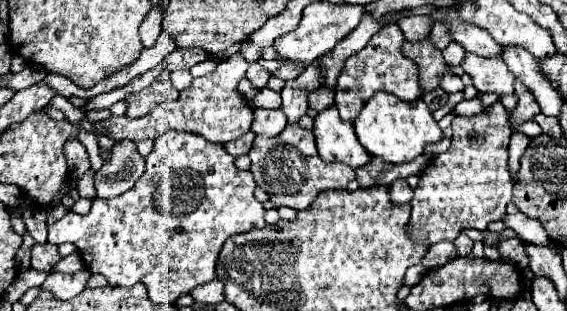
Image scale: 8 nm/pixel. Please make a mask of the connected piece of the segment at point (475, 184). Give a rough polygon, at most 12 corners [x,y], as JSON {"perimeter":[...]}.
{"perimeter":[[503,103],[455,117],[409,201],[427,245],[487,229],[513,185]]}

